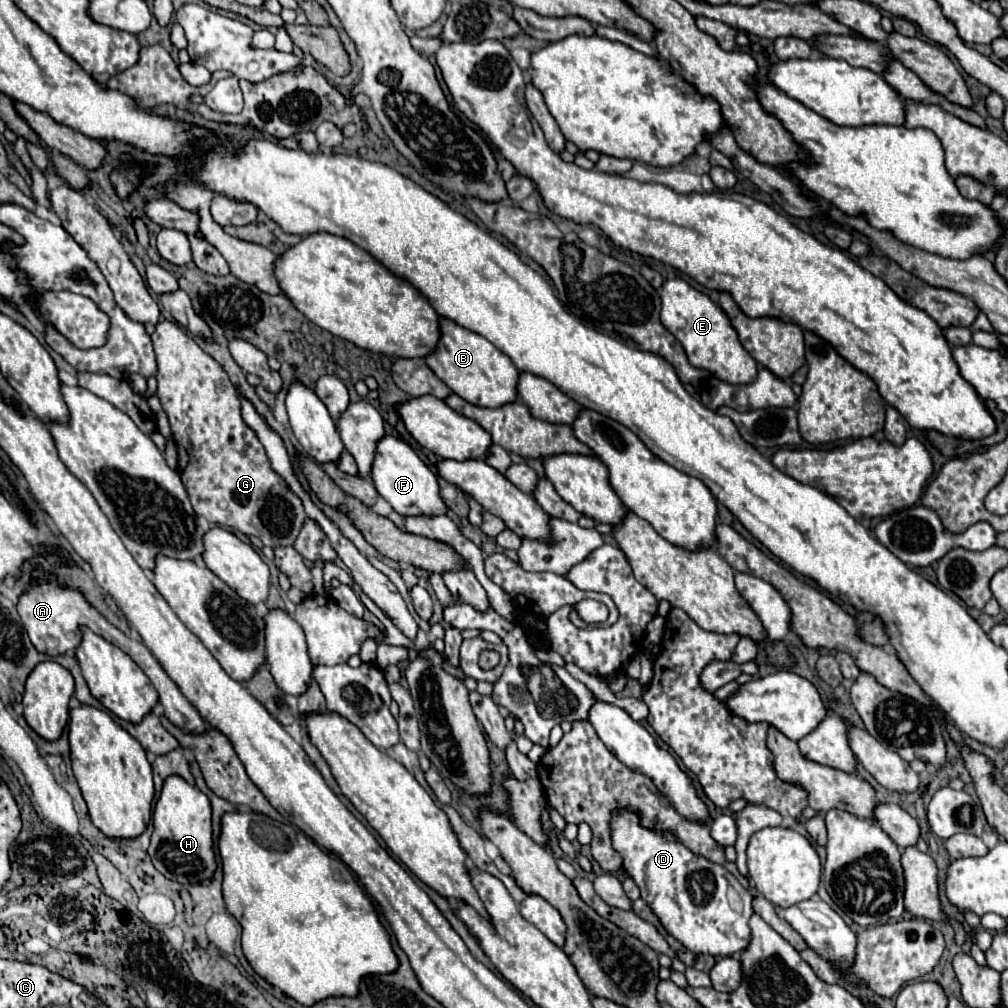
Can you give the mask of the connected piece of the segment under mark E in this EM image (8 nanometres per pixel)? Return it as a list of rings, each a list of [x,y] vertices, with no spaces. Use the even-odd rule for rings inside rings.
[[[668,279],[662,287],[662,325],[682,343],[688,361],[706,369],[726,383],[752,383],[758,373],[756,361],[740,345],[736,331],[732,329],[724,311],[710,301],[708,295],[690,287],[684,279]]]

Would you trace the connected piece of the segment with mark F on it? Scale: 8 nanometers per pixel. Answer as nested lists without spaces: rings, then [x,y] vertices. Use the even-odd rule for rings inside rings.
[[[384,435],[378,441],[374,453],[374,467],[372,467],[372,481],[376,491],[394,507],[400,515],[438,515],[446,513],[446,505],[438,493],[438,483],[434,473],[422,463],[422,459],[412,451],[408,443],[396,439],[392,435]]]

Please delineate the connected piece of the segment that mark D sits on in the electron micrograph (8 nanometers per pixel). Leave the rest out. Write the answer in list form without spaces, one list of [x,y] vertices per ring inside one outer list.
[[[616,811],[612,821],[612,843],[614,849],[624,857],[624,871],[640,887],[642,899],[652,907],[652,911],[662,921],[664,929],[678,939],[692,953],[730,957],[742,953],[750,945],[750,917],[752,917],[752,899],[746,889],[718,863],[712,863],[700,855],[694,855],[670,833],[658,833],[640,827],[640,819],[632,811]]]

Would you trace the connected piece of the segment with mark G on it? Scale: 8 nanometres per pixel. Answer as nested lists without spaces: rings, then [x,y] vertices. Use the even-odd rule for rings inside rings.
[[[160,321],[156,325],[152,343],[158,361],[158,399],[172,427],[172,437],[178,447],[178,473],[196,515],[206,517],[208,523],[232,527],[244,535],[254,535],[270,547],[292,545],[306,519],[302,501],[290,491],[290,487],[286,487],[286,481],[276,471],[270,471],[270,459],[266,459],[262,443],[258,443],[254,431],[242,423],[242,403],[238,403],[238,393],[230,383],[228,373],[196,343],[194,337],[186,335],[172,321]]]

